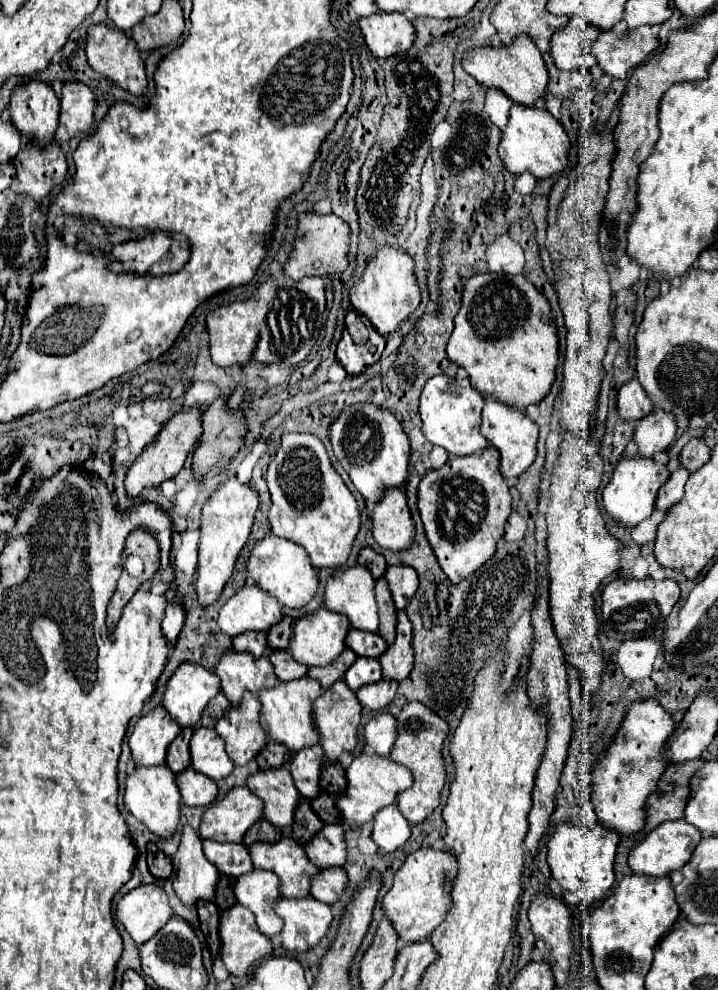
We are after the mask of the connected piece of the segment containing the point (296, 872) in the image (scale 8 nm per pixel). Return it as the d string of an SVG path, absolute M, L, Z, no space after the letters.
M284 835L276 843L254 843L248 847L256 869L266 869L278 875L282 897L306 897L310 895L310 877L318 873L302 849L292 837Z

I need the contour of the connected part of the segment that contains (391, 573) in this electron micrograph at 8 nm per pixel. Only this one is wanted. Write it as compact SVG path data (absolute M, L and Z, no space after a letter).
M388 565L384 573L392 599L398 609L404 609L418 589L418 575L408 565Z

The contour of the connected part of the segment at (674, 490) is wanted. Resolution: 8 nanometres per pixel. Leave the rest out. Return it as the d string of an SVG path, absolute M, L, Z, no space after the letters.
M678 465L678 469L674 473L670 473L670 479L664 483L664 487L660 487L658 491L658 499L656 499L656 507L660 511L668 511L674 503L678 503L684 497L684 485L688 481L688 471Z

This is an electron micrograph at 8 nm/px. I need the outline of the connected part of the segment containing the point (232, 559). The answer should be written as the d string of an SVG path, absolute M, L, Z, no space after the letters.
M230 477L224 483L220 483L220 487L204 503L202 517L200 517L202 535L200 535L198 583L196 583L198 599L202 605L212 605L222 595L222 589L232 575L234 563L236 563L244 543L248 541L258 503L260 503L260 499L258 499L256 487L252 483L246 483L246 485L240 483L238 477Z

